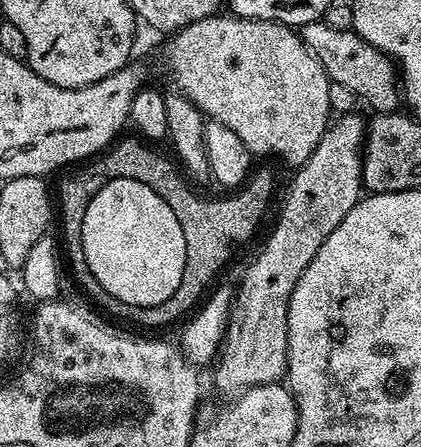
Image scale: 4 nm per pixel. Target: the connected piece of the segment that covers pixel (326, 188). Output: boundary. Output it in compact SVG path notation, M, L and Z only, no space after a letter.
M344 114L341 116L340 119L333 121L331 125L329 125L328 129L324 131L324 134L320 137L318 140L318 144L314 148L314 152L310 155L309 158L303 164L301 164L298 169L295 171L296 174L292 178L292 183L289 184L288 186L288 195L285 196L284 198L284 203L281 204L280 206L280 219L277 220L276 222L276 227L273 228L272 230L272 235L269 236L268 238L268 243L265 244L264 247L261 248L260 250L260 255L257 256L256 259L253 260L252 263L249 264L248 266L248 271L245 272L244 274L244 279L241 280L240 282L240 291L237 289L234 294L234 301L232 303L232 308L231 311L228 315L228 328L227 330L224 331L224 341L221 342L220 344L220 349L218 351L218 357L215 359L214 362L214 367L216 366L216 371L213 372L212 378L214 381L216 381L216 386L218 389L221 390L222 393L224 394L232 394L235 395L237 392L243 392L248 389L250 386L261 386L262 384L266 384L267 382L280 382L281 379L285 377L287 368L288 368L288 305L290 304L290 296L294 292L294 284L298 284L298 280L302 276L302 272L306 272L306 268L310 264L310 260L314 260L314 256L318 252L318 248L322 248L322 244L326 240L326 236L330 236L330 232L334 232L334 228L338 228L338 224L342 224L342 220L346 220L346 212L350 212L350 208L354 208L357 204L357 202L360 201L362 197L362 187L364 184L364 139L366 137L366 118L363 118L362 115L360 114Z

